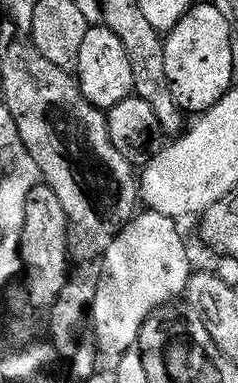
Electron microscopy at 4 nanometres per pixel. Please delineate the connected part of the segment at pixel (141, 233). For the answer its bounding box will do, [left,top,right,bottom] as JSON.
[90,210,192,358]

